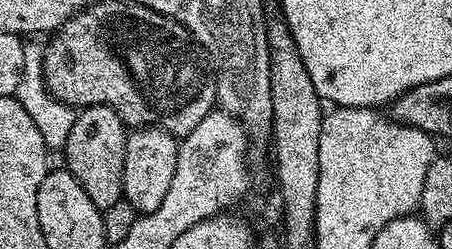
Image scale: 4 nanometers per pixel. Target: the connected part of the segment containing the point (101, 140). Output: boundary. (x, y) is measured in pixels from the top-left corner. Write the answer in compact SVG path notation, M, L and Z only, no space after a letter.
M93 105L82 108L69 129L69 137L61 148L61 155L67 158L66 170L89 193L89 201L97 205L102 212L108 211L123 199L123 170L125 169L125 149L129 128L123 124L121 117L109 109L109 105Z

